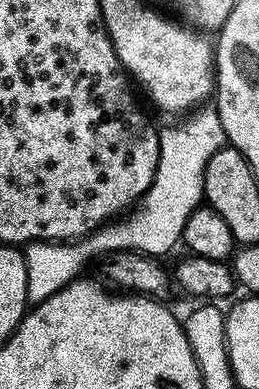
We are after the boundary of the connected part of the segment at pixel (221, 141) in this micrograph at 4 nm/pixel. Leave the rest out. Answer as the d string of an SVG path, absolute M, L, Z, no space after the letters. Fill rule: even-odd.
M198 107L185 119L182 125L160 130L157 174L149 190L128 216L75 241L32 241L24 246L27 295L30 302L46 301L51 295L55 295L55 291L78 280L82 276L81 268L92 257L97 259L117 250L133 250L161 259L164 258L164 253L171 252L179 245L183 227L187 227L187 219L202 204L205 196L207 163L219 149L224 149L227 145L223 123L216 108Z

